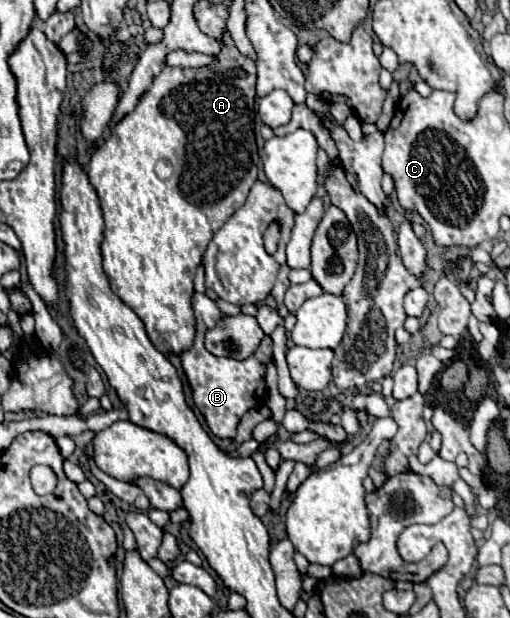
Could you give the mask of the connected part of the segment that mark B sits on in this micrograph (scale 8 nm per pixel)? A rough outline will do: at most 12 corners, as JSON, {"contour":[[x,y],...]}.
{"contour":[[192,298],[194,346],[180,356],[192,400],[212,434],[234,440],[266,402],[272,338],[244,360],[212,356],[204,334],[224,318]]}

